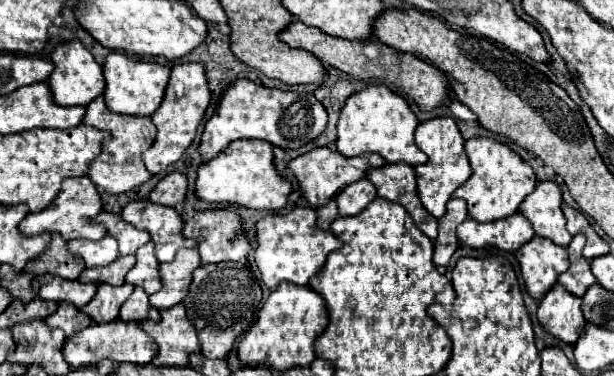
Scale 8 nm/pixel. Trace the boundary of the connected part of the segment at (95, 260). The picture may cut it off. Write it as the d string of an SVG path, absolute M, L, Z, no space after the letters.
M109 234L99 242L73 240L73 242L69 242L69 250L75 252L75 254L81 254L81 258L87 264L87 268L105 266L105 264L111 264L111 262L115 262L119 258L117 240L113 236L109 236Z

